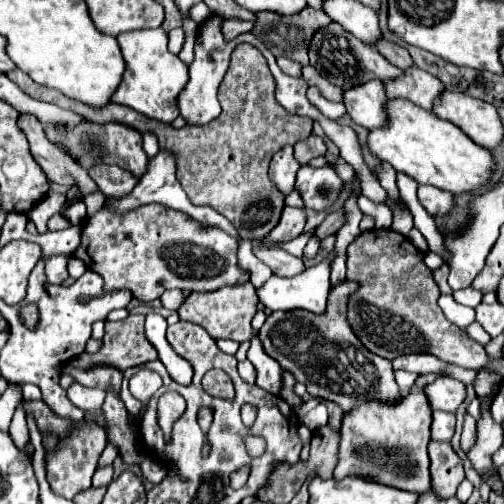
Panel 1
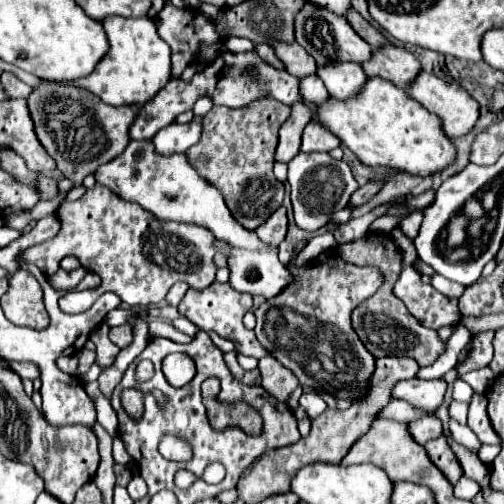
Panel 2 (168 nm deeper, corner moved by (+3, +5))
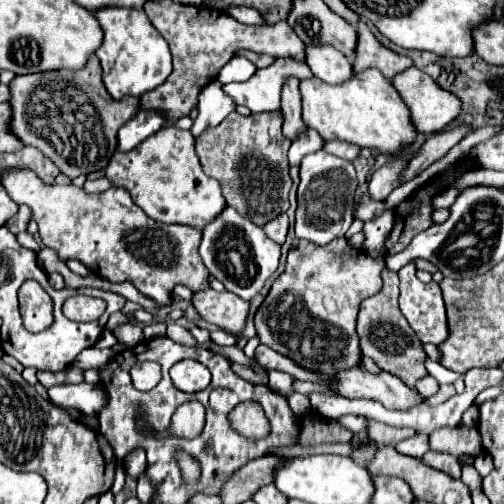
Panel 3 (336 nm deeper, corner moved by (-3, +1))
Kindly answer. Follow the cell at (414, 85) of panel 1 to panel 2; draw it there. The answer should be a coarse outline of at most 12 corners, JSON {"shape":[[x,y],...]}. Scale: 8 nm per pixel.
{"shape":[[405,47],[373,49],[361,67],[367,77],[381,75],[397,87],[421,71]]}

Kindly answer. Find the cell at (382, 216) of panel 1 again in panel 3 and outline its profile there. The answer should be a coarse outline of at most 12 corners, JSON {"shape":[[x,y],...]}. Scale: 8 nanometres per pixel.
{"shape":[[325,151],[299,171],[299,239],[327,245],[353,221],[355,167]]}

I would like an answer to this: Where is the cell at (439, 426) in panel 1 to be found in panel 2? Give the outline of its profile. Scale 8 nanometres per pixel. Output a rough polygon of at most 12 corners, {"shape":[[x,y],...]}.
{"shape":[[435,415],[409,423],[409,435],[425,445],[443,431]]}

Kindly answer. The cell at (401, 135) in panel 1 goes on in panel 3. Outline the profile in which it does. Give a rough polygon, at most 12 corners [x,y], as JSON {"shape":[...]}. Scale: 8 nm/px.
{"shape":[[377,69],[301,81],[303,121],[395,157],[415,143],[409,107]]}

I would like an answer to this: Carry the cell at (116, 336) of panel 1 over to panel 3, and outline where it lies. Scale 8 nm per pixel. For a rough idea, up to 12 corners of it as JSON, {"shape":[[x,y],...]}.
{"shape":[[135,323],[115,329],[127,347],[143,343],[143,329]]}

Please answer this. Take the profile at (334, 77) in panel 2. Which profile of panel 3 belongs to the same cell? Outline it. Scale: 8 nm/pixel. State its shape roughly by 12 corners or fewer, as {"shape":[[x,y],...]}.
{"shape":[[329,45],[307,47],[307,65],[329,85],[353,75],[351,61]]}

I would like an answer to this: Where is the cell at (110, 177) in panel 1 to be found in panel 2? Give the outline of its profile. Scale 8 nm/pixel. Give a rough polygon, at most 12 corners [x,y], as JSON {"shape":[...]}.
{"shape":[[131,141],[95,179],[161,221],[263,247],[185,153]]}

